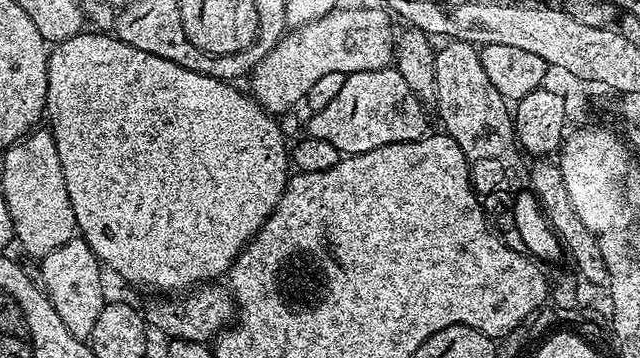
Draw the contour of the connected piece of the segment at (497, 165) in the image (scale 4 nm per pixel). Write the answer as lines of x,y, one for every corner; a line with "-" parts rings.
456,40
446,41
444,45
435,53
435,109
445,125
444,133
463,148
481,211
502,235
512,235
516,228
518,195
527,189
527,162
513,131
513,110
487,77
478,47
472,42

